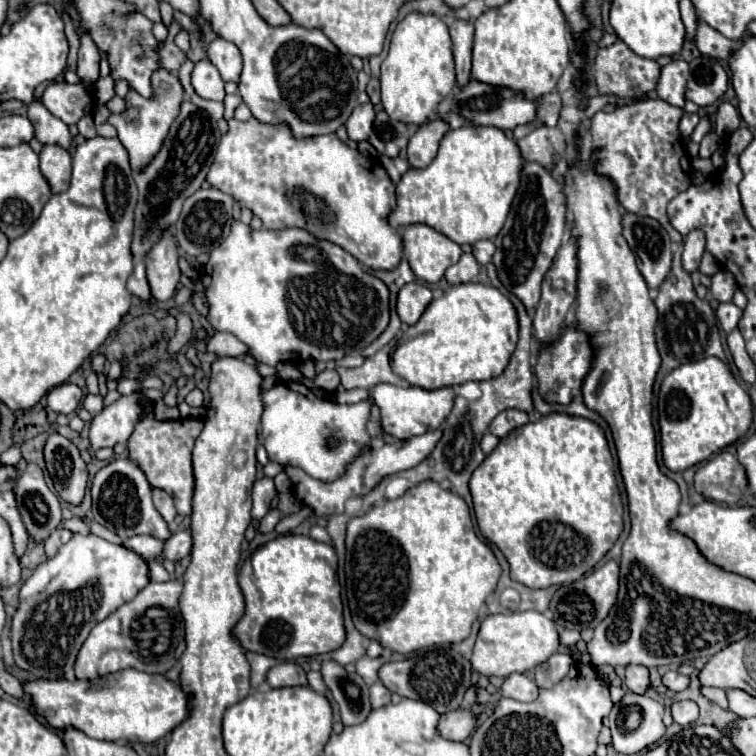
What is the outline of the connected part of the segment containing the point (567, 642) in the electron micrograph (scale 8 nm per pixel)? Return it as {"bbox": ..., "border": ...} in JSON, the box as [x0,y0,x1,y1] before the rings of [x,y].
{"bbox":[560,629,580,649],"border":[[[562,629],[560,631],[560,645],[564,649],[572,649],[580,639],[580,633],[578,631],[568,631],[568,629]]]}

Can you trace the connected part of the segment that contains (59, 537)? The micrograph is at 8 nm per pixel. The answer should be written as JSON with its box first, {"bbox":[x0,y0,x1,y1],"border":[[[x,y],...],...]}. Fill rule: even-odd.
{"bbox":[44,529,74,557],"border":[[[56,529],[56,531],[46,539],[46,543],[44,543],[46,557],[54,557],[54,553],[58,553],[58,549],[70,539],[70,535],[74,535],[74,533],[70,533],[70,531],[66,531],[66,529]]]}

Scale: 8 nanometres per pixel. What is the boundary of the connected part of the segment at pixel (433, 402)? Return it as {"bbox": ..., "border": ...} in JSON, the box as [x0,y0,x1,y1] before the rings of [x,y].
{"bbox":[368,383,452,439],"border":[[[378,383],[370,389],[368,401],[380,409],[380,427],[386,435],[392,435],[396,439],[410,439],[422,433],[430,433],[438,429],[444,421],[444,417],[452,409],[452,389],[420,389],[420,387],[398,387],[390,383]]]}

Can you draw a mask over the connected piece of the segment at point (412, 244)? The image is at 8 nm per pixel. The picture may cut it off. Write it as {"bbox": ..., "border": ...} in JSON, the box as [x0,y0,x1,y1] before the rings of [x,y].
{"bbox":[400,225,462,283],"border":[[[404,225],[400,233],[404,239],[404,257],[414,275],[426,283],[438,283],[444,271],[462,255],[462,249],[454,241],[428,225]]]}

